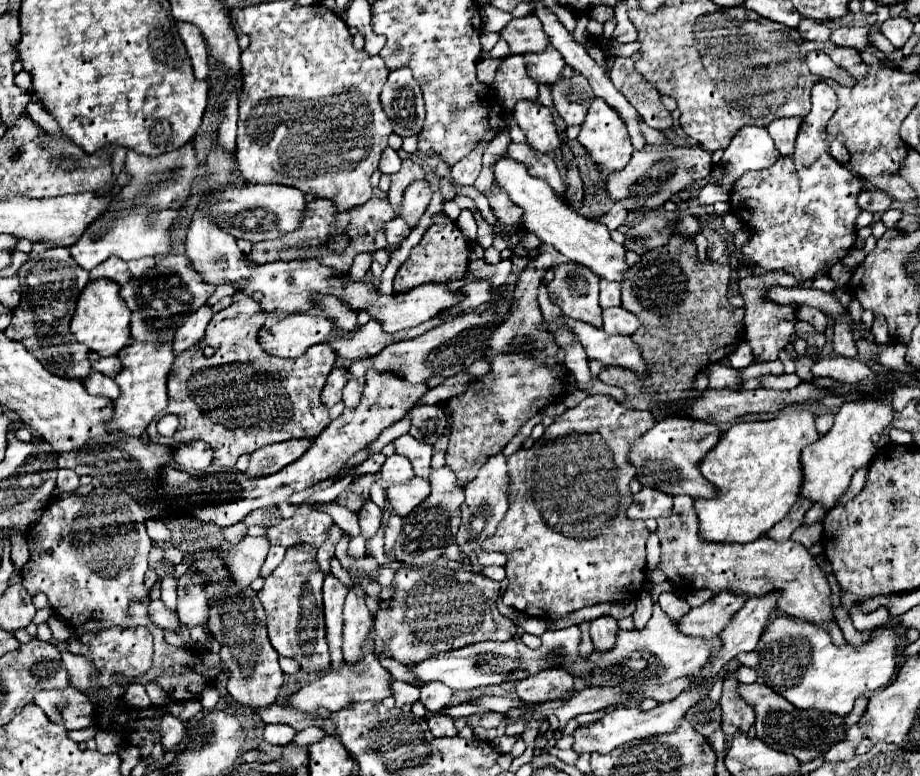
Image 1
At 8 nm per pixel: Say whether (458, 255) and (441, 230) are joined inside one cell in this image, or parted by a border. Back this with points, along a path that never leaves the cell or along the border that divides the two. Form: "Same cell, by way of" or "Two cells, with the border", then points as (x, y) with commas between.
Same cell, by way of (450, 239)

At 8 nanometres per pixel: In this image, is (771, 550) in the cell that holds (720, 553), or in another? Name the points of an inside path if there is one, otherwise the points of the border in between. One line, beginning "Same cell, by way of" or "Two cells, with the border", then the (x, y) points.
Same cell, by way of (739, 551), (755, 547)

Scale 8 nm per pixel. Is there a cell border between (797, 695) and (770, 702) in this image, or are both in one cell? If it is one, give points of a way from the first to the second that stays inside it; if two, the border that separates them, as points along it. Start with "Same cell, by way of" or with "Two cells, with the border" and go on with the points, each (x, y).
Two cells, with the border (759, 681), (771, 687), (772, 691), (784, 697), (786, 701), (789, 701), (798, 709), (816, 710), (844, 718)

